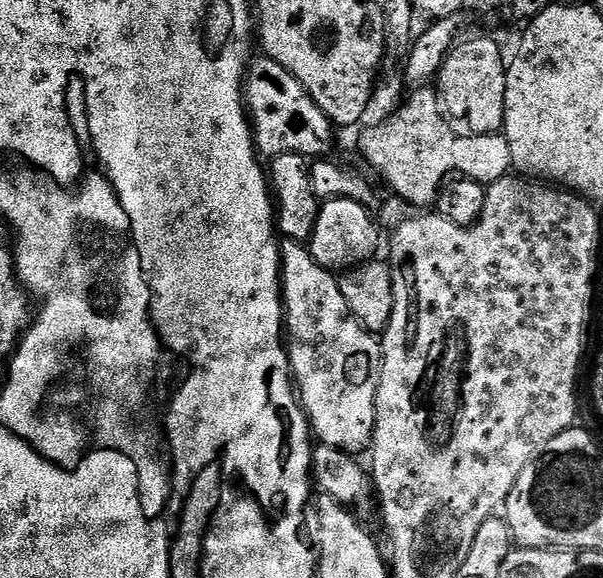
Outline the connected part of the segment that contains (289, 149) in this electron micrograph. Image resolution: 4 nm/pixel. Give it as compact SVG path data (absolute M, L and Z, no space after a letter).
M257 55L250 60L243 78L245 108L253 131L253 144L262 158L272 159L284 153L298 153L306 159L321 159L333 149L333 122L319 111L315 99L279 63Z

